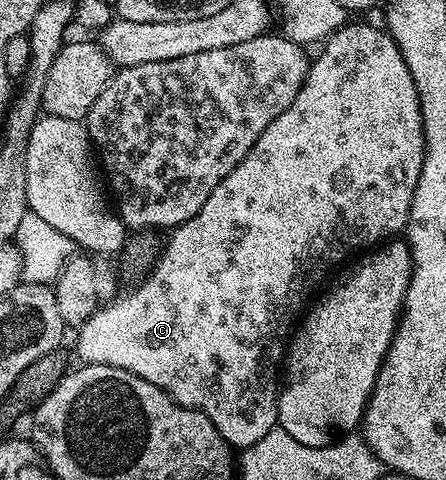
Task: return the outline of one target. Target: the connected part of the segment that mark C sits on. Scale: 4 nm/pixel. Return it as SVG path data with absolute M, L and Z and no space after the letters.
M350 21L325 40L320 50L322 52L315 59L313 56L304 85L300 93L296 93L292 105L288 105L288 109L284 109L284 113L280 113L280 117L276 117L276 121L272 121L272 125L260 133L256 145L252 145L244 161L240 161L240 165L236 165L236 169L232 169L232 173L228 173L228 177L224 177L224 181L212 189L200 213L169 232L170 240L167 243L165 240L153 269L135 286L138 288L128 292L123 299L112 300L107 307L99 306L76 331L78 340L74 343L74 351L78 354L79 364L112 365L116 369L128 369L128 373L136 373L136 377L144 377L144 381L168 393L182 407L191 407L208 416L220 437L224 437L224 441L234 449L256 445L260 437L264 437L264 433L268 433L277 424L280 364L292 328L311 302L310 294L321 285L322 278L349 255L377 248L405 232L416 181L420 181L420 169L424 165L424 129L416 85L412 81L412 73L408 73L408 65L404 65L400 49L389 34L385 30L371 27L365 21Z

